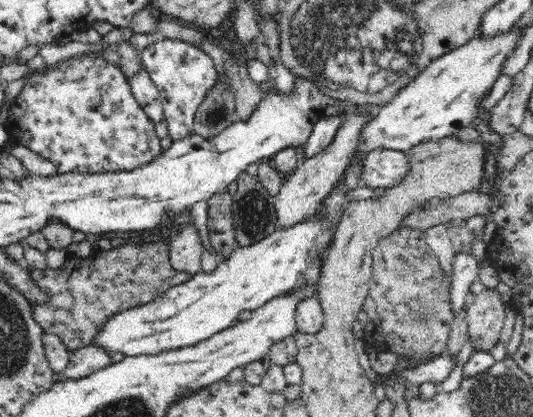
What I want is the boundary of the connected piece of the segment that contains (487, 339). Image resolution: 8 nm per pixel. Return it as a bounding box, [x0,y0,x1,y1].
[466,289,508,352]

